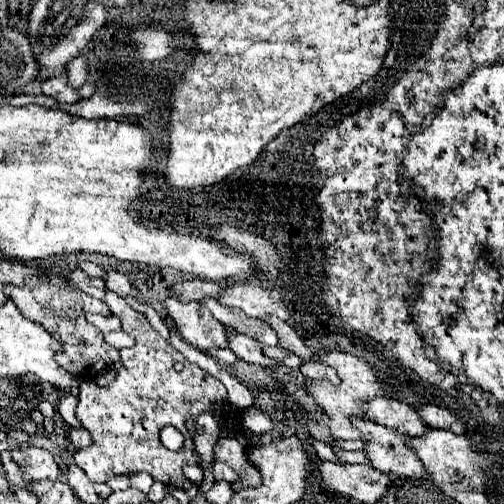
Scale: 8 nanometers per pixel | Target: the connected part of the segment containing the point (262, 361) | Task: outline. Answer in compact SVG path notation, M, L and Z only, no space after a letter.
M228 333L228 341L230 341L230 351L234 351L234 355L238 359L244 359L244 361L256 363L256 365L264 365L264 367L278 365L278 361L264 357L262 345L258 341L254 341L252 337L244 337L240 333Z

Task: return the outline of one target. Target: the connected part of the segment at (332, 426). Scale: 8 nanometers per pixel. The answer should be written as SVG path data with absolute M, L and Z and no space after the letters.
M330 351L326 355L320 355L318 357L320 363L332 367L338 371L338 377L340 377L340 385L334 385L334 383L326 383L326 381L306 381L306 391L308 395L314 399L314 403L328 415L328 429L330 433L336 437L336 439L360 439L360 431L356 427L352 427L350 423L350 417L356 415L356 417L362 417L364 411L362 411L362 403L366 403L368 399L376 397L376 395L386 395L384 389L382 389L382 383L378 381L376 373L368 367L366 361L350 355L350 353L340 353L340 351Z

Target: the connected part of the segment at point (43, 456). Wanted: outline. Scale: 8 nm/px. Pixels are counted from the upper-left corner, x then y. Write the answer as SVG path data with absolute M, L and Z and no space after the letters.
M19 443L15 450L11 451L12 459L22 467L22 479L28 483L40 481L40 479L58 479L58 463L46 449L29 446L28 443Z

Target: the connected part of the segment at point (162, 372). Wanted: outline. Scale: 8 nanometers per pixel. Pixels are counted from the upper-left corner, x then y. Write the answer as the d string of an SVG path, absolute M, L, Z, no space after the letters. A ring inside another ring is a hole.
M106 289L104 303L110 307L112 315L116 315L122 321L122 331L126 331L128 335L132 335L136 343L134 343L134 347L120 351L122 369L118 371L116 379L110 385L106 385L106 387L88 387L88 381L82 381L80 383L80 405L76 409L76 419L80 421L80 425L84 429L90 431L94 443L90 447L84 447L84 449L80 449L80 451L74 453L76 465L94 483L106 483L114 475L132 475L132 473L144 471L144 473L152 475L154 481L160 481L160 483L164 483L168 487L176 487L176 489L188 491L188 479L184 477L182 467L184 465L198 465L198 467L202 467L202 461L198 459L198 453L194 449L194 441L192 441L192 437L186 431L186 425L184 425L186 419L190 419L190 417L192 419L198 419L198 415L202 411L208 411L214 417L220 417L220 421L224 425L234 427L236 423L240 423L240 413L234 411L228 405L224 385L216 377L208 375L204 369L200 369L194 363L190 363L180 351L176 351L168 341L164 341L152 329L152 325L148 323L148 319L142 313L134 311L132 307L128 307L124 303L124 299L118 297L110 289ZM166 425L176 427L184 435L184 447L180 451L170 451L170 449L166 449L160 443L160 435L158 433Z

